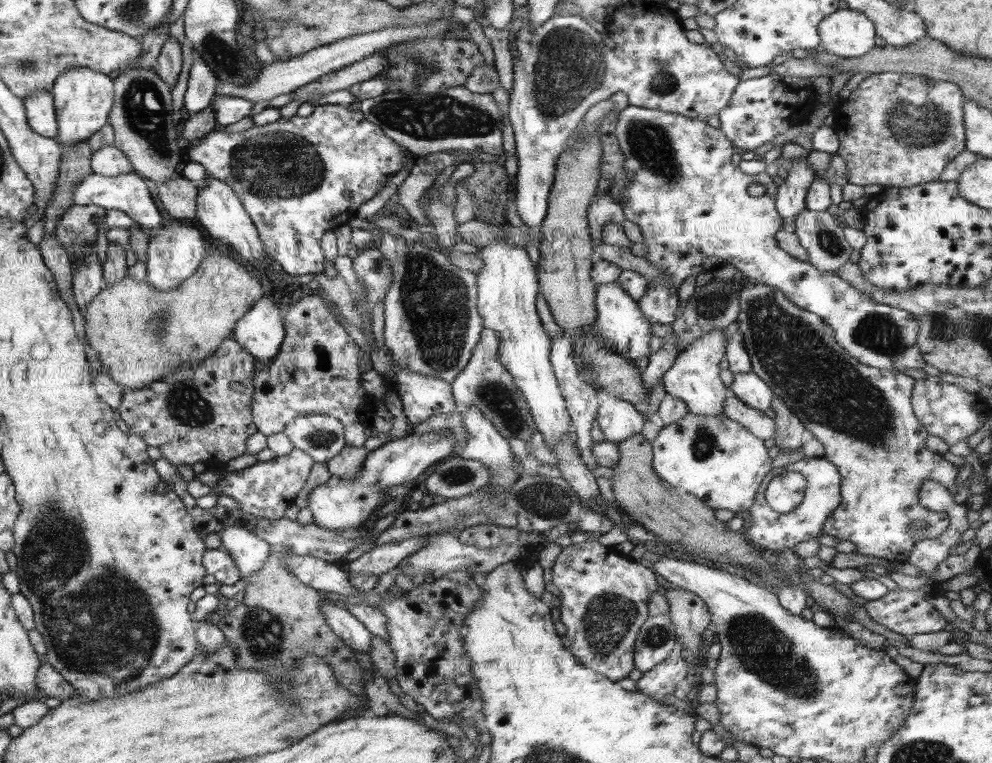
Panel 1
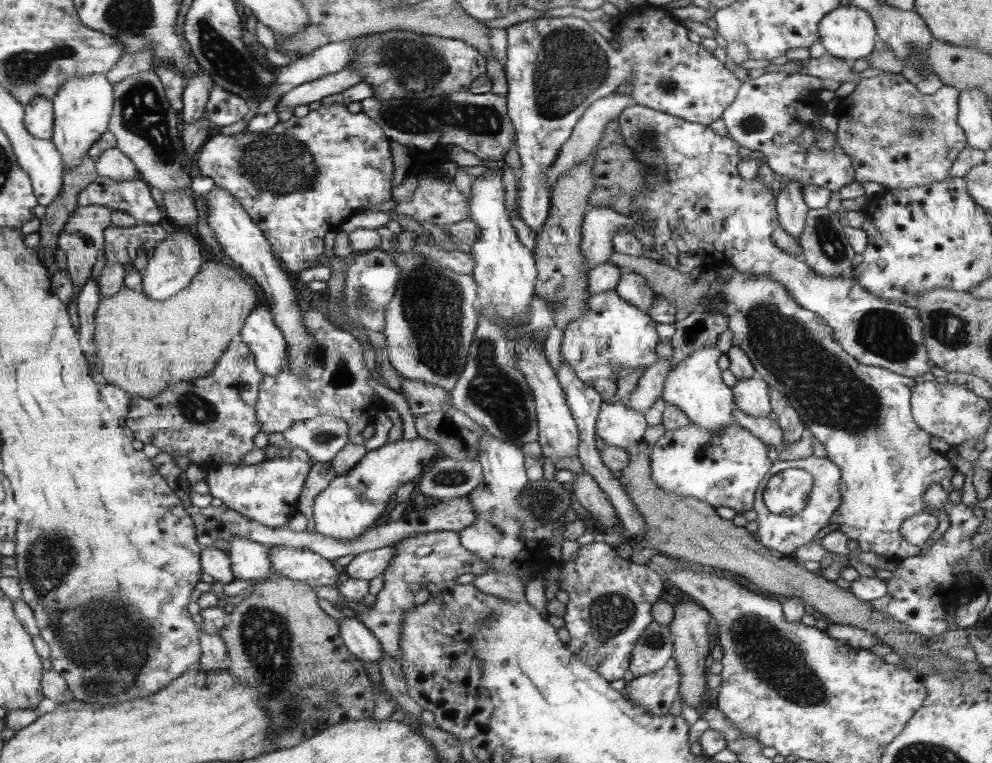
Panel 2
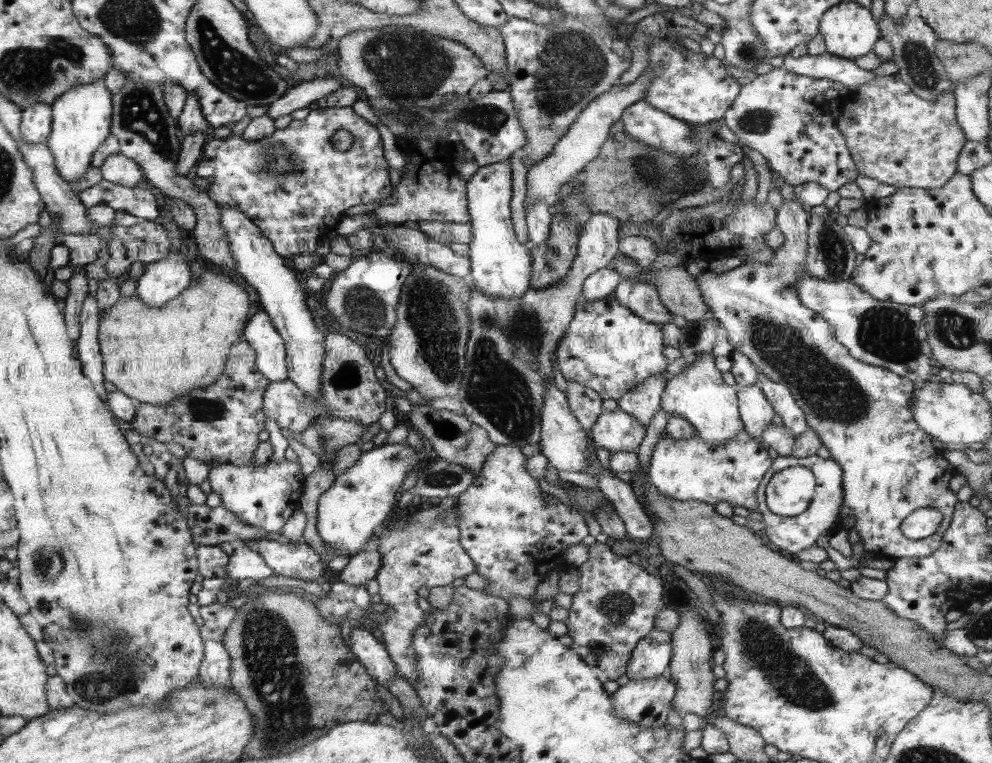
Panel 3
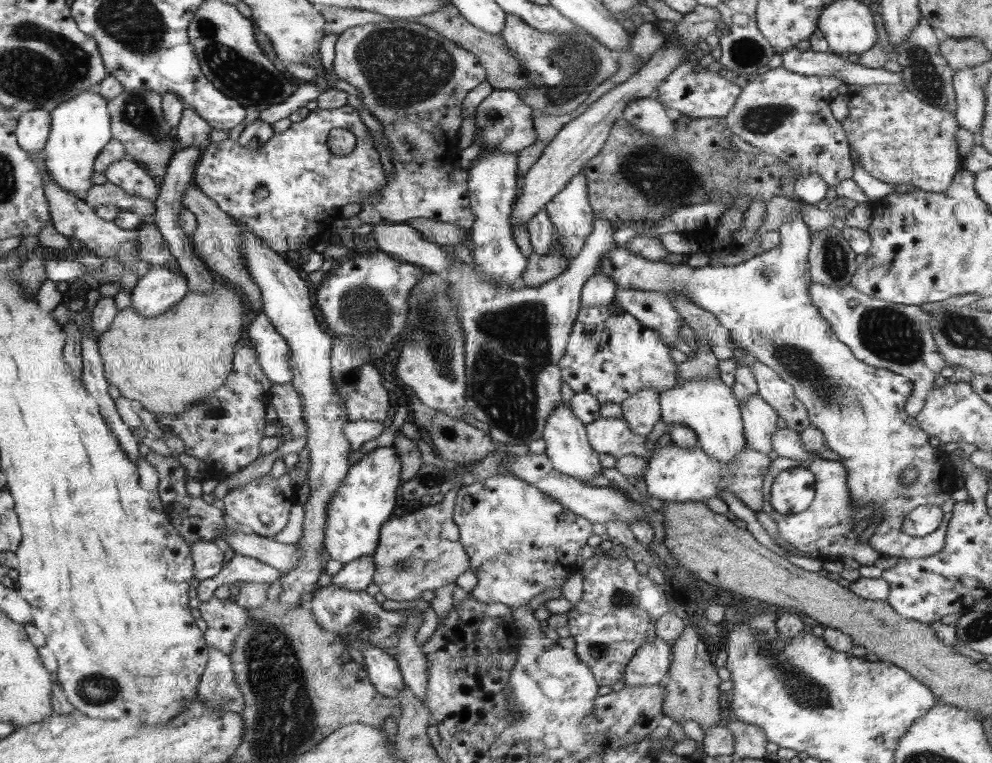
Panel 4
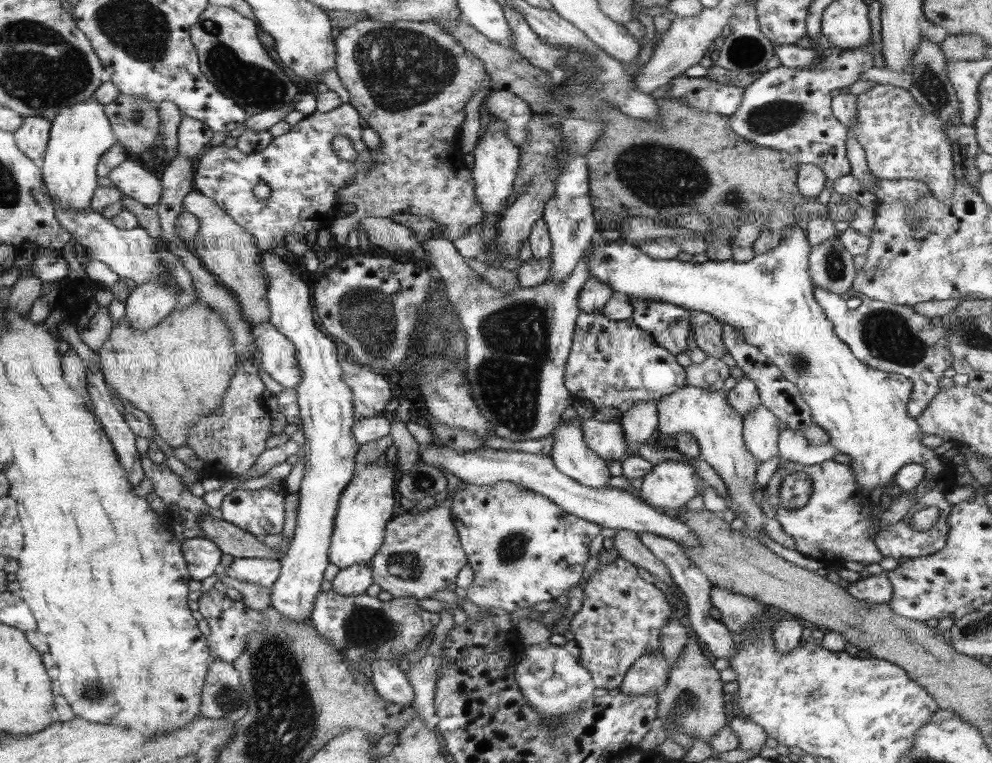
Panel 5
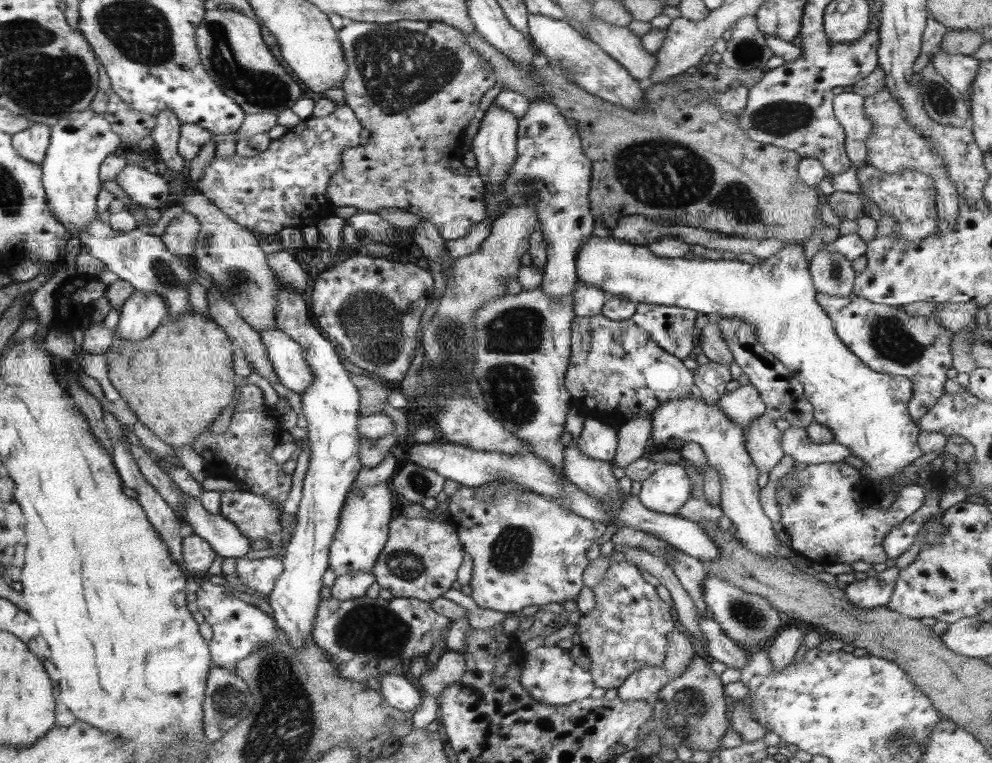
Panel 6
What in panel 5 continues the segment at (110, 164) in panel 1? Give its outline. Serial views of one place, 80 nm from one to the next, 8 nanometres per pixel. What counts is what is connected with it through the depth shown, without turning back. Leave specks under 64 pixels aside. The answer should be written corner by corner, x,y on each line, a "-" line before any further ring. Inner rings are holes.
127,158
108,177
123,194
147,207
154,208
160,202
163,191
161,178
152,174
150,165
145,162

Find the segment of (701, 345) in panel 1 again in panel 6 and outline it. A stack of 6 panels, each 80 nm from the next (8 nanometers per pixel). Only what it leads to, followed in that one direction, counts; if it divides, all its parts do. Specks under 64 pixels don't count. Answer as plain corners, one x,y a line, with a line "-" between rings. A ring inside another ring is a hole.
697,392
693,396
663,402
653,409
651,419
654,446
669,447
675,439
694,442
704,449
707,465
716,468
720,476
722,496
719,508
732,521
740,543
762,558
780,556
779,550
785,545
776,538
773,522
766,516
760,504
761,489
757,482
759,471
745,447
745,430
732,422
717,404
710,406
708,402
698,398

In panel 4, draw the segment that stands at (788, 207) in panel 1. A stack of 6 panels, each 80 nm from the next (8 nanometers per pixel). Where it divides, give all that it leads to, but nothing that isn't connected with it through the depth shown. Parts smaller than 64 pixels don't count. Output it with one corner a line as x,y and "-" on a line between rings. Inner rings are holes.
795,212
790,214
788,216
788,221
784,221
784,223
782,223
778,232
780,233
781,241
777,247
767,250
764,253
757,254
755,258
746,260
746,262
740,262
740,264
736,264
736,266
714,265
714,263
711,263
707,266
692,268
688,264
666,264
664,261
652,262
646,260
646,258
642,258
642,256
638,256
638,254
634,254
634,252
630,252
628,247
614,247
610,250
610,254
604,254
602,256
602,264
599,266
598,271
608,275
617,284
617,288
651,290
652,292
664,293
667,296
668,294
677,294
678,292
681,292
681,294
685,294
686,298
689,298
690,302
693,302
694,304
701,306
704,310
714,314
714,316
719,320
719,323
729,330
729,336
732,338
732,341
734,341
739,347
746,349
747,352
754,356
755,359
758,359
760,362
766,364
766,366
774,369
784,382
788,382
788,384
791,384
794,387
796,398
799,398
800,402
803,402
804,406
807,408
811,426
816,427
824,433
827,444
826,448
830,448
830,450
837,453
840,456
840,460
838,460
838,462
841,462
844,468
846,468
846,484
848,484
848,490
850,490
852,506
856,506
856,511
864,506
870,506
873,504
874,513
871,517
871,521
875,519
875,516
878,516
876,514
879,510
884,514
882,515
883,518
881,519
881,523
877,526
876,532
872,535
868,544
884,557
896,556
896,558
899,559
930,557
938,551
942,551
943,546
945,545
946,530
949,527
950,518
953,516
953,506
956,505
956,502
951,498
951,494
955,492
957,472
953,465
948,464
948,460
945,458
942,451
929,443
929,434
926,434
926,431
922,430
918,426
918,421
915,417
910,416
905,411
906,401
913,397
914,393
912,381
901,374
896,374
894,371
886,370
884,368
874,368
873,366
858,360
853,355
850,348
836,338
830,323
821,315
821,312
816,308
816,306
813,305
808,292
808,287
812,283
809,275
808,264
809,248
811,247
812,237
810,237
808,225
802,221
802,213
-
907,468
916,468
919,472
919,477
912,485
909,486
906,486
901,482
901,474
-
928,504
934,504
935,506
940,506
940,508
942,508
943,522
940,524
940,527
937,530
934,530
932,534
928,534
928,536
920,538
916,538
916,536
908,536
908,534
902,530
902,524
904,523
904,519
906,519
907,514
912,512
914,508
918,508
918,506
925,506

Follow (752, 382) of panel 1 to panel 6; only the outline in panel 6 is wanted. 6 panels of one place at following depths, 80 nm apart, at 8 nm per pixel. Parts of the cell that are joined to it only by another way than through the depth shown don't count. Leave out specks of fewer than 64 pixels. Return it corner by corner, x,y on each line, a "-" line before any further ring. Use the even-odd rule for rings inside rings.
763,415
744,428
748,455
762,474
770,473
785,456
781,447
783,432
774,425
775,421

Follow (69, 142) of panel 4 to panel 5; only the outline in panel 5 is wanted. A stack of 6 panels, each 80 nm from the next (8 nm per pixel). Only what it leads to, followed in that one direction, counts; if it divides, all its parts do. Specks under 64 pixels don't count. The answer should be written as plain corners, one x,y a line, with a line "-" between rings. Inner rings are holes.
93,97
86,102
66,106
54,118
41,170
44,172
45,187
49,190
49,195
63,208
85,210
92,207
91,201
100,185
98,164
103,154
119,143
104,108

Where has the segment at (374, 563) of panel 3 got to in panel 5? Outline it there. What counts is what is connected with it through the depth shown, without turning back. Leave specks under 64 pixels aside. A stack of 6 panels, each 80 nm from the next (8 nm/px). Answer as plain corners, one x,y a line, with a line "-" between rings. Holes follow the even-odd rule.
354,564
339,569
331,580
334,593
342,596
358,596
366,594
373,581
373,572
369,564

